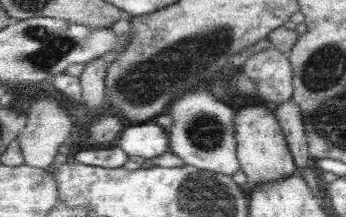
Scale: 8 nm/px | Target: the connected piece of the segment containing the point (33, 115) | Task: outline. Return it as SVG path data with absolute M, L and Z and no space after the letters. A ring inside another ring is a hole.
M44 96L36 99L23 114L26 120L17 137L23 163L29 167L46 170L53 164L53 157L57 155L59 145L63 145L70 135L72 122L69 118L69 110L63 107L56 98Z

